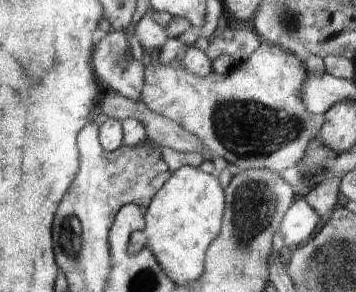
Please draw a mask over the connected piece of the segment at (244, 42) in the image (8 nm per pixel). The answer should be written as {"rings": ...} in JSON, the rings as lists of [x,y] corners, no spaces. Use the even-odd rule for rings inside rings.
{"rings":[[[227,26],[224,31],[209,41],[205,49],[207,57],[213,63],[219,56],[228,55],[234,59],[236,64],[245,62],[251,53],[254,53],[261,43],[259,36],[245,26]]]}

